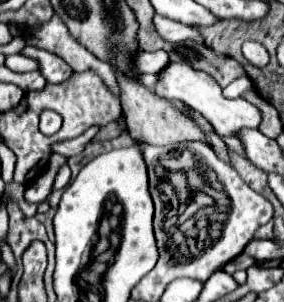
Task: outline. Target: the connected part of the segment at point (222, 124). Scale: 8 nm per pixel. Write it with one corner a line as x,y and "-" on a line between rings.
171,62
161,74
159,74
159,82
157,82
157,94
165,96
167,100
179,100
187,106
191,106
193,110
201,112
217,130
219,136
237,136
237,132
241,128
259,128
261,124
261,112
257,106
249,104
245,98
225,98
221,86
205,72
201,70
193,70
187,64
177,64

